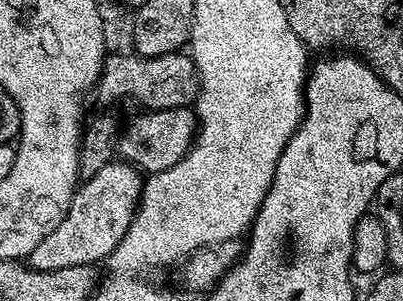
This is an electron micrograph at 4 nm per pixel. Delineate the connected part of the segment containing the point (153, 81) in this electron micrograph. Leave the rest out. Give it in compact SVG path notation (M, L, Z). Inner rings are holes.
M135 51L127 52L109 52L104 58L100 79L94 90L94 97L97 97L104 107L112 107L108 105L116 105L119 101L133 101L134 104L141 105L139 107L141 110L151 111L153 109L183 109L195 102L196 96L200 93L200 72L196 70L196 64L192 62L187 52L177 51L157 57L141 57Z

